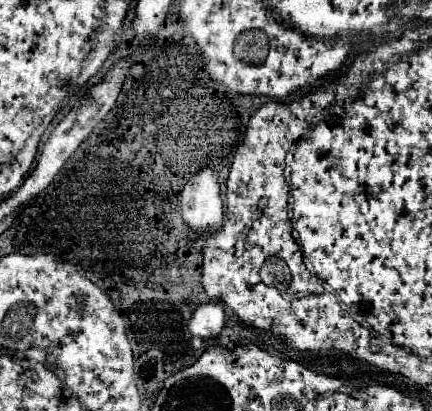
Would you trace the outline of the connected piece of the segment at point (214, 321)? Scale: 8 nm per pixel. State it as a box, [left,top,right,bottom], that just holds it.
[188,303,224,339]

